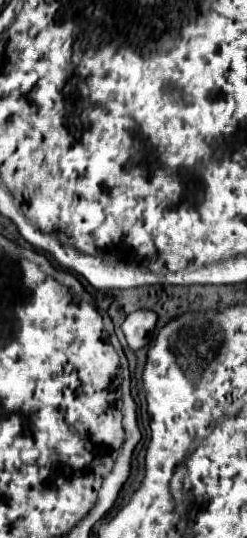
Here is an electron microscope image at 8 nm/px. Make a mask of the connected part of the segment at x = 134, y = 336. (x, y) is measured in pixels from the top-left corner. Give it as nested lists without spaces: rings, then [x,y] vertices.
[[[133,311],[127,315],[121,329],[125,333],[129,349],[137,351],[149,343],[149,337],[155,329],[155,321],[157,321],[157,315],[153,311]]]

